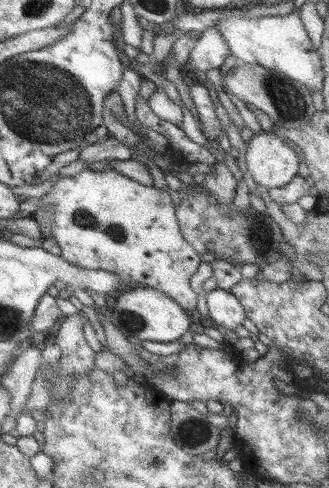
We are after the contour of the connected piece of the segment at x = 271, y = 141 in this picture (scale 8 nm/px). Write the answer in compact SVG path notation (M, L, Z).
M271 131L254 134L245 156L247 172L251 173L257 185L267 190L285 187L298 175L296 151Z

